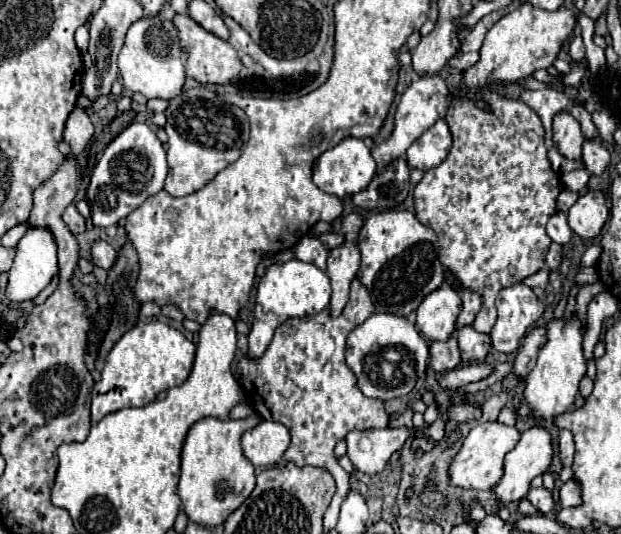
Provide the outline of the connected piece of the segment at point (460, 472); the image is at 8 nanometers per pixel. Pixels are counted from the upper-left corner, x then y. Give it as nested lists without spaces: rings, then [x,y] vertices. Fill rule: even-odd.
[[[497,421],[473,427],[449,467],[451,483],[463,489],[493,489],[503,477],[503,459],[517,445],[519,437],[521,433],[515,427],[507,427]]]

